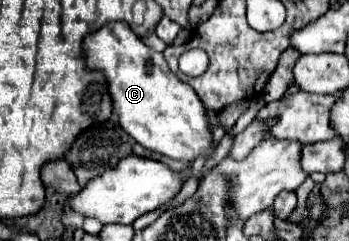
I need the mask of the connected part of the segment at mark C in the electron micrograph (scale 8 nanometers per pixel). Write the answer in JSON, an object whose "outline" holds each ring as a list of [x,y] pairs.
{"outline":[[[108,23],[88,35],[84,55],[86,65],[104,73],[120,125],[142,147],[186,163],[196,157],[208,159],[214,153],[206,107],[196,91],[180,81],[166,65],[164,55],[146,47],[126,23]]]}

